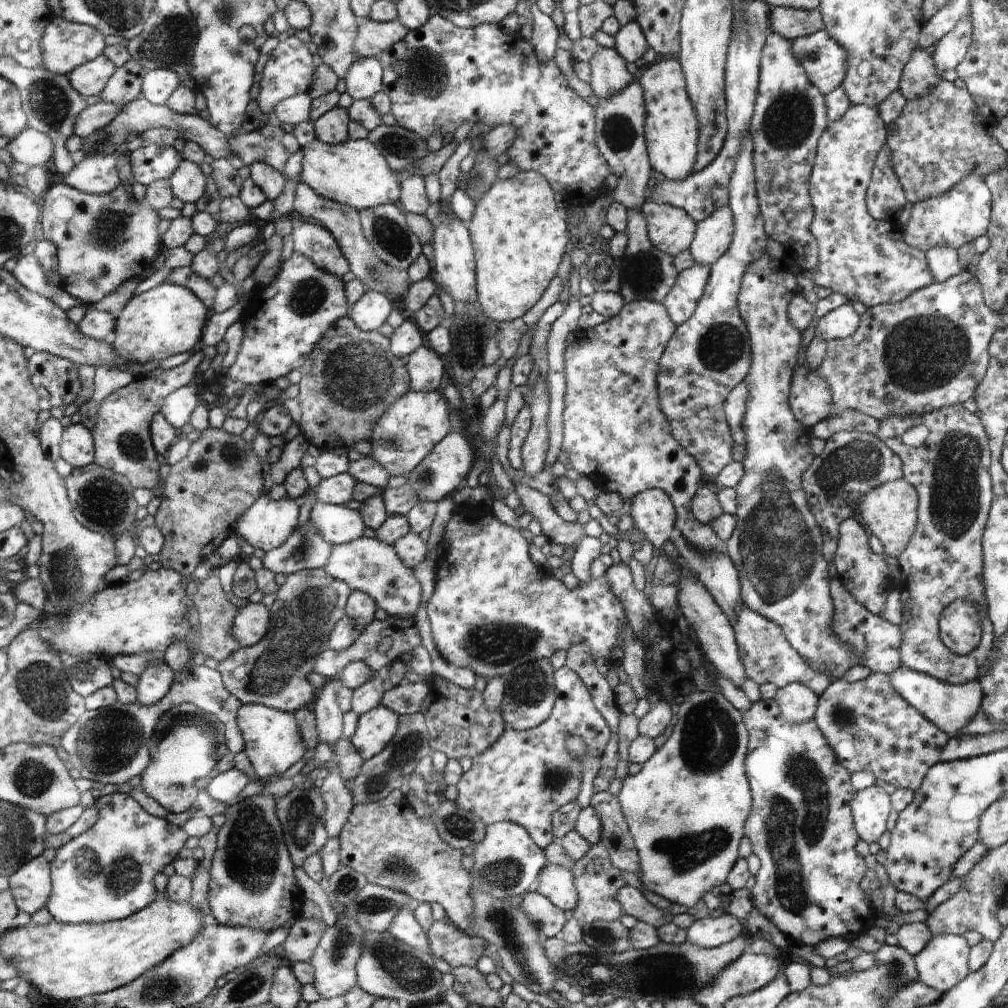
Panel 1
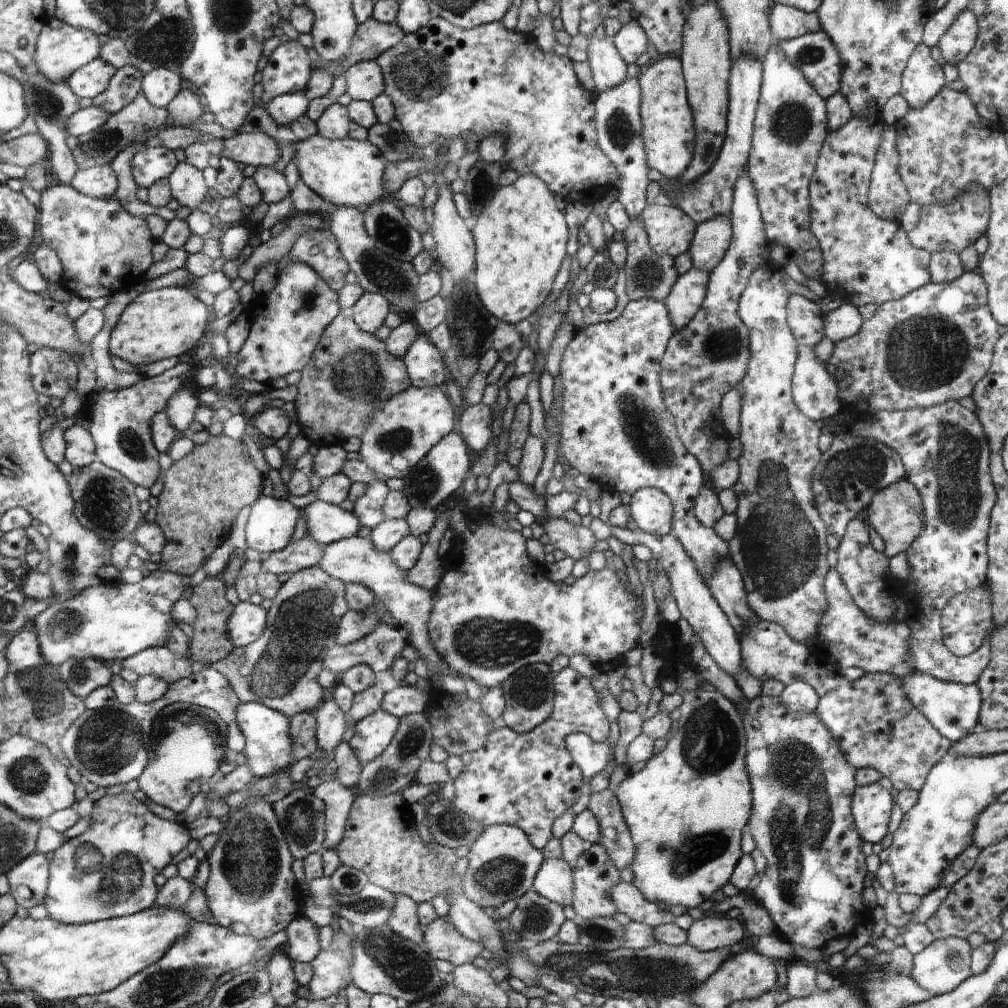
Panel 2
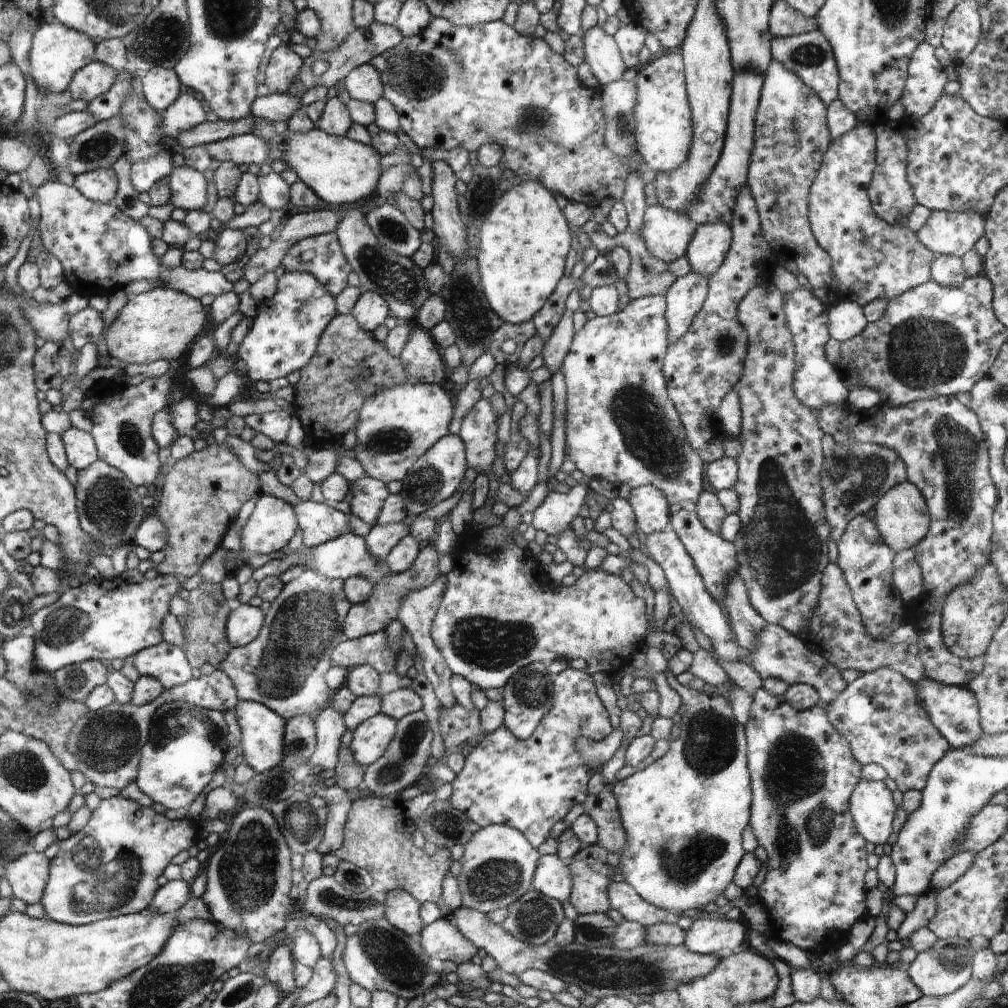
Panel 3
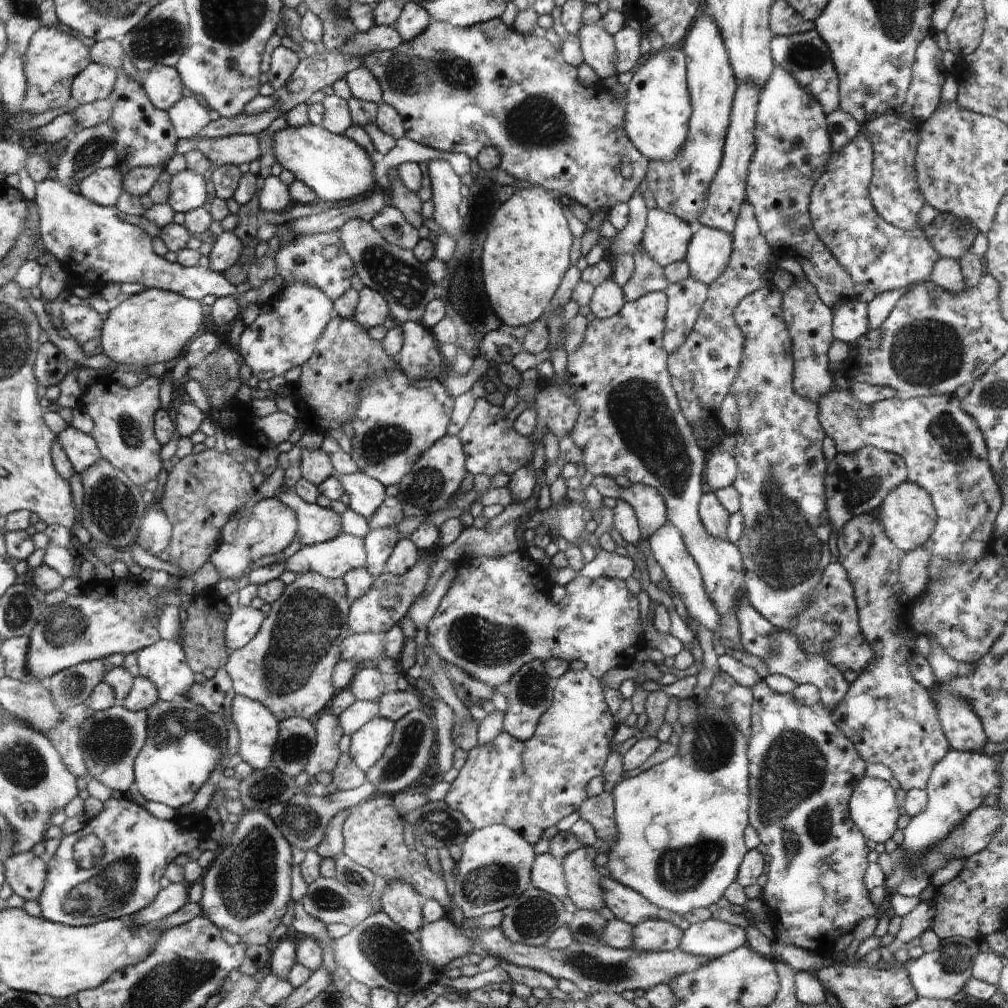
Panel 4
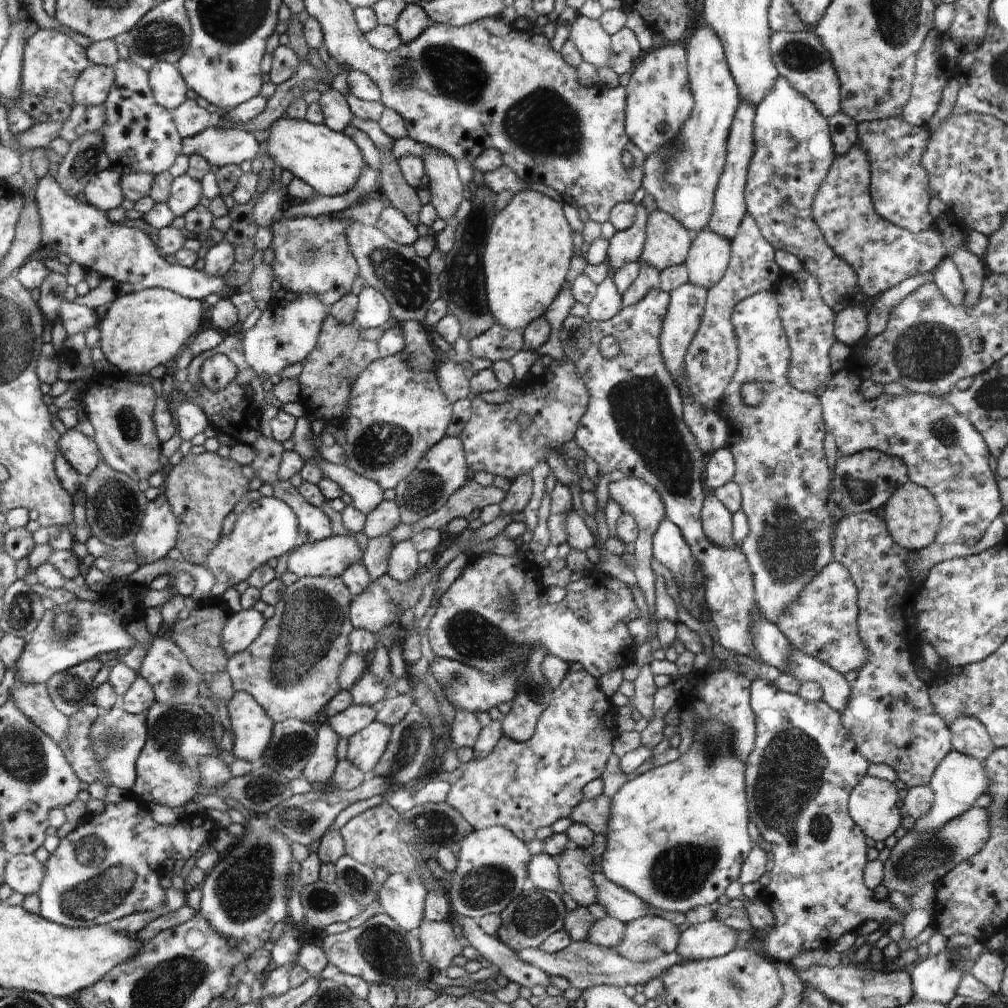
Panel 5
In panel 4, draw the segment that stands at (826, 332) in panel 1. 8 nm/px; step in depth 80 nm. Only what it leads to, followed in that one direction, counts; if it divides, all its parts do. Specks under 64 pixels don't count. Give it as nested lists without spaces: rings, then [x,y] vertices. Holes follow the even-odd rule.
[[[852,299],[836,309],[832,320],[834,338],[848,345],[862,338],[870,330],[867,319],[867,303]]]

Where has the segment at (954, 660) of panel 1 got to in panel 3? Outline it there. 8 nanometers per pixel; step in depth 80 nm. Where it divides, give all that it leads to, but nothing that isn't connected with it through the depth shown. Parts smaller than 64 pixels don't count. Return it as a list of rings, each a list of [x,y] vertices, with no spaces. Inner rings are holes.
[[[954,396],[950,398],[932,398],[916,400],[906,406],[888,406],[880,404],[868,410],[851,408],[851,406],[827,406],[819,412],[820,428],[832,436],[836,445],[850,442],[873,443],[894,450],[903,458],[907,468],[907,481],[914,484],[927,500],[931,525],[927,536],[920,540],[912,550],[916,552],[916,562],[922,574],[922,593],[912,603],[908,620],[918,634],[918,656],[927,679],[946,685],[966,687],[980,676],[984,670],[984,655],[977,658],[959,658],[943,644],[942,610],[944,598],[960,584],[966,584],[986,567],[990,558],[990,536],[992,536],[992,514],[998,507],[999,496],[996,496],[994,478],[988,472],[987,440],[980,430],[979,418]]]

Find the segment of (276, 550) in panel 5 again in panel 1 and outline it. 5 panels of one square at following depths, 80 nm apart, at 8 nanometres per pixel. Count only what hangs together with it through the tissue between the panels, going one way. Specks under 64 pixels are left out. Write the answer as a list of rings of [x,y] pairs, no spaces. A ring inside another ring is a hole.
[[[268,495],[260,497],[243,516],[240,516],[236,533],[244,538],[254,549],[259,548],[265,553],[279,548],[298,527],[299,507],[294,499],[270,500]]]

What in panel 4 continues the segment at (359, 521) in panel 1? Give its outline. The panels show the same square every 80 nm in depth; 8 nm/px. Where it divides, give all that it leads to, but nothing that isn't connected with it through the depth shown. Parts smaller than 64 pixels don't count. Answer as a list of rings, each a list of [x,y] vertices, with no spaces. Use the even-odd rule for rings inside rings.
[[[283,485],[277,496],[298,514],[298,534],[302,546],[323,543],[342,535],[342,518],[331,508],[308,503],[293,487]]]

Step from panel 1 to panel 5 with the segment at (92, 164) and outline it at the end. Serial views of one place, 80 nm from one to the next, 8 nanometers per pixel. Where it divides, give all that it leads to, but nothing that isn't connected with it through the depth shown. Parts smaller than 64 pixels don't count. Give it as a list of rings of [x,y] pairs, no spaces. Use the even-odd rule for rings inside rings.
[[[112,168],[94,174],[84,188],[87,202],[95,208],[109,211],[118,208],[124,200],[122,190],[123,175]]]

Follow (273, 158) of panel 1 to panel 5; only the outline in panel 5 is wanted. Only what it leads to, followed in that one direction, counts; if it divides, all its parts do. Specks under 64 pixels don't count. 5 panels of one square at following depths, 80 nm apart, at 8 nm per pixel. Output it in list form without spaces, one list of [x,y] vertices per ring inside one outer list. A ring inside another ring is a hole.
[[[211,126],[201,134],[190,138],[183,138],[184,155],[190,157],[192,154],[202,156],[211,166],[241,165],[242,162],[260,157],[262,152],[260,142],[257,142],[252,133],[237,128],[218,128]]]

